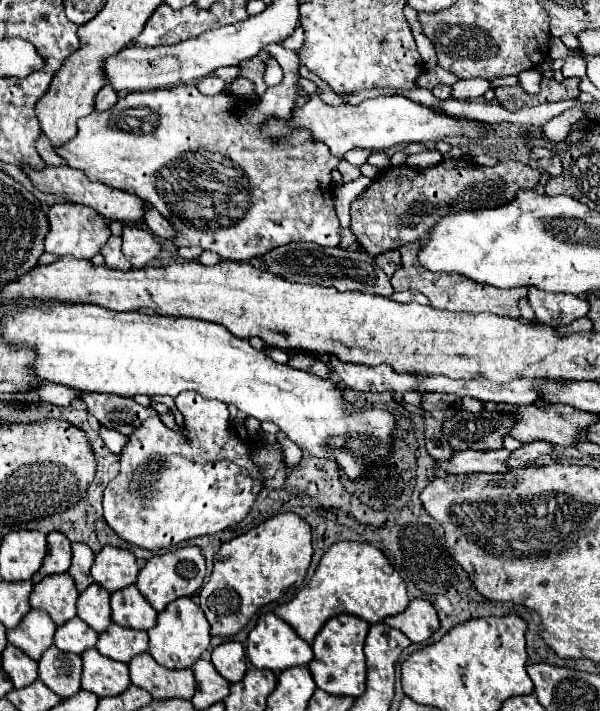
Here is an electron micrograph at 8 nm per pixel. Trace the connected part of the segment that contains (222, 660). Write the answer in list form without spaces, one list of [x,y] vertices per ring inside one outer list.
[[[228,641],[214,647],[212,665],[228,683],[238,683],[248,669],[244,647],[236,641]]]

